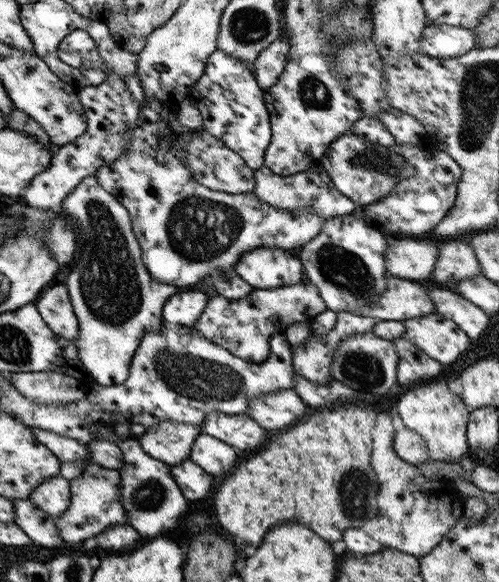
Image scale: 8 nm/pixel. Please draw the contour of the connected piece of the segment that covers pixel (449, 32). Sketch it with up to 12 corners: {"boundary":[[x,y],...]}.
{"boundary":[[426,25],[420,48],[430,58],[461,57],[476,45],[472,31]]}

